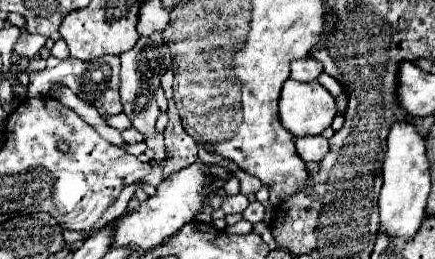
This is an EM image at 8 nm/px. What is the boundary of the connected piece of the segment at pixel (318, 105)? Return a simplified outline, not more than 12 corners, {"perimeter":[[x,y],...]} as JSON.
{"perimeter":[[288,79],[280,123],[294,137],[320,135],[336,115],[318,83]]}

